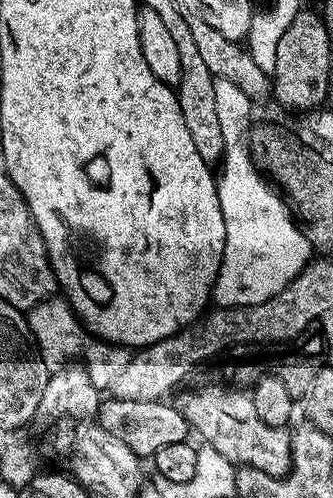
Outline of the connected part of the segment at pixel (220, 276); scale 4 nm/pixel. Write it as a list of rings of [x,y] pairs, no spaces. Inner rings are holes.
[[[215,79],[215,107],[225,143],[216,177],[225,223],[225,249],[211,296],[219,308],[255,306],[279,294],[301,273],[311,259],[311,245],[298,221],[285,209],[286,201],[253,164],[249,153],[249,111],[255,108],[254,101],[235,82]]]

